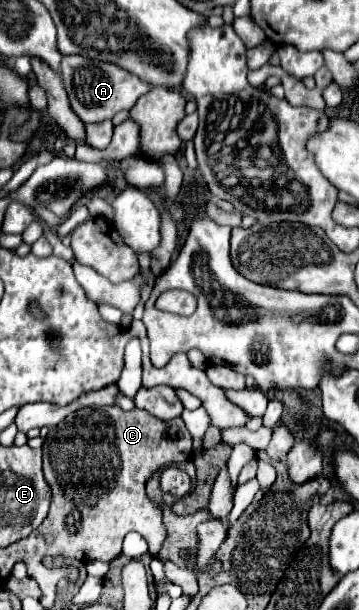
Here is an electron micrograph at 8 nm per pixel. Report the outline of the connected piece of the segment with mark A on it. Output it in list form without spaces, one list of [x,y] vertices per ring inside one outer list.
[[[77,54],[63,56],[61,76],[69,94],[69,104],[85,124],[111,120],[119,110],[129,110],[135,106],[135,102],[153,88],[149,82],[137,78],[137,74],[127,74],[127,70],[121,70],[121,66],[113,66],[111,62],[93,62],[91,58],[81,58]]]

